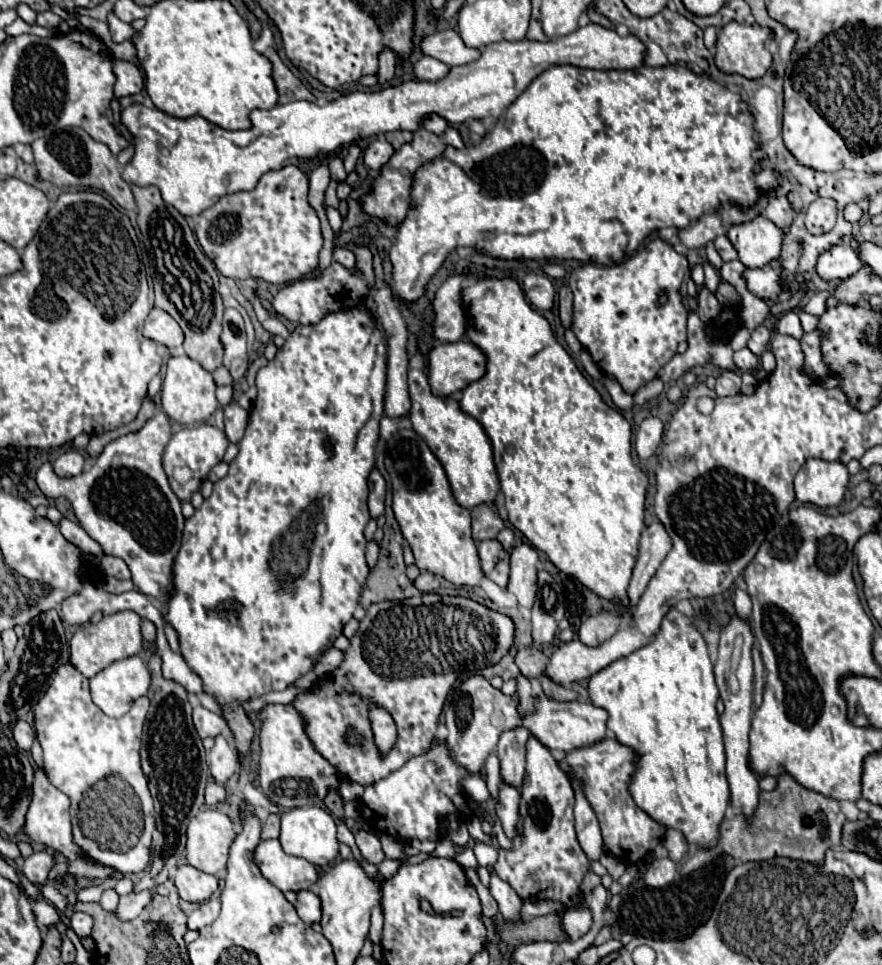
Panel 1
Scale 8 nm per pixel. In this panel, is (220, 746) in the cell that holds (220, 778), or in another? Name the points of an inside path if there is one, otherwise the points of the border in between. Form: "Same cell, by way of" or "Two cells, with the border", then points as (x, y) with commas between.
Same cell, by way of (226, 765)

